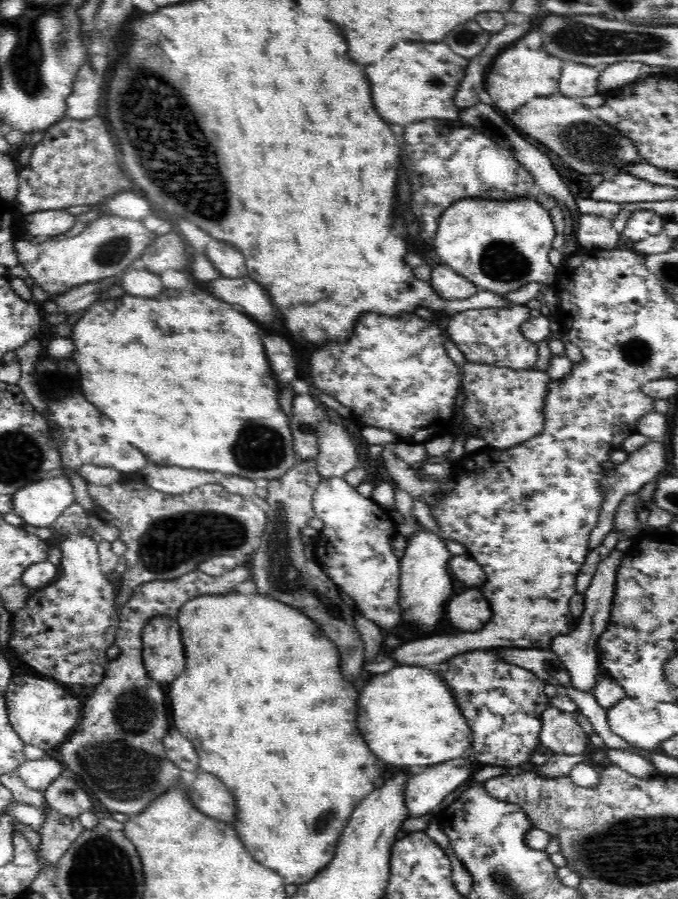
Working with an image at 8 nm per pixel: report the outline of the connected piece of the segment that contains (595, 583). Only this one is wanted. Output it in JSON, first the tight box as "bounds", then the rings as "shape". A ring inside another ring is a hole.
{"bounds":[550,549,624,692],"shape":[[[614,549],[605,559],[599,562],[590,587],[583,594],[585,609],[583,615],[579,618],[577,627],[568,634],[557,636],[550,644],[552,651],[558,655],[558,658],[567,668],[571,686],[584,692],[592,692],[594,686],[596,686],[596,682],[603,675],[603,671],[598,663],[598,638],[602,636],[602,633],[606,630],[606,626],[608,626],[618,565],[620,560],[622,560],[623,554],[624,552]]]}

